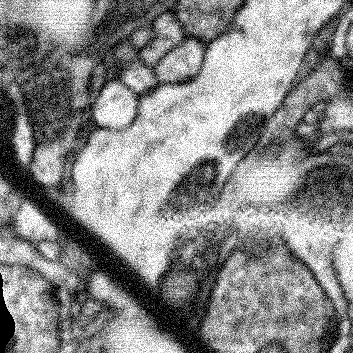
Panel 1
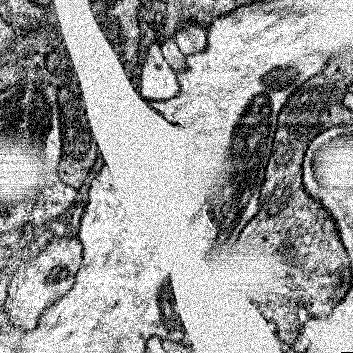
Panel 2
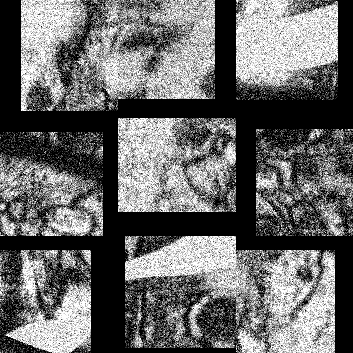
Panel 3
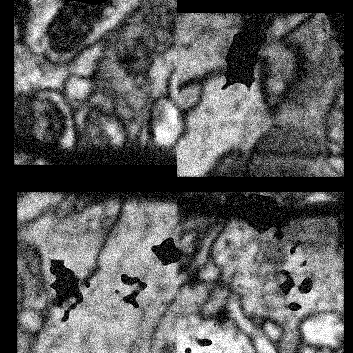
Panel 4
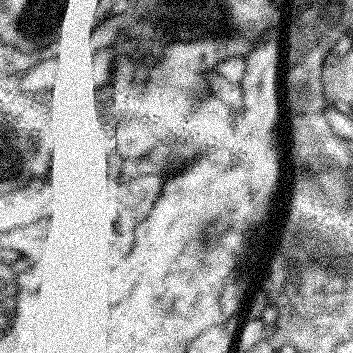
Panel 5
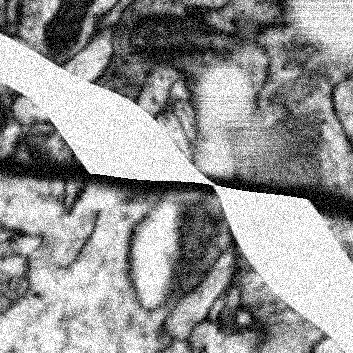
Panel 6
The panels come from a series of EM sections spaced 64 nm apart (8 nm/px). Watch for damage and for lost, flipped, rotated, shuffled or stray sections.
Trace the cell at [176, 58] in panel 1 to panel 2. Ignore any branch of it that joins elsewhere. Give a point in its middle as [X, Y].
[194, 38]

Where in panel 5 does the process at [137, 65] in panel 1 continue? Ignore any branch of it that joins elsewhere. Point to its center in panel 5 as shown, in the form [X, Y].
[233, 95]

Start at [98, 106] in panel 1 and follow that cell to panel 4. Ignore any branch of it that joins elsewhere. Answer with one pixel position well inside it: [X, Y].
[168, 124]

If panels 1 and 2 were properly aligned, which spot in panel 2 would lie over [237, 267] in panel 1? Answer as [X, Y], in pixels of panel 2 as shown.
[252, 232]

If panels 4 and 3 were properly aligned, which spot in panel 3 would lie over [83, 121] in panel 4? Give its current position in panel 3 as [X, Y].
[301, 225]

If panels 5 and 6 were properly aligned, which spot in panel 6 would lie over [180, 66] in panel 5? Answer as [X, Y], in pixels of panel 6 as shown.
[149, 80]

